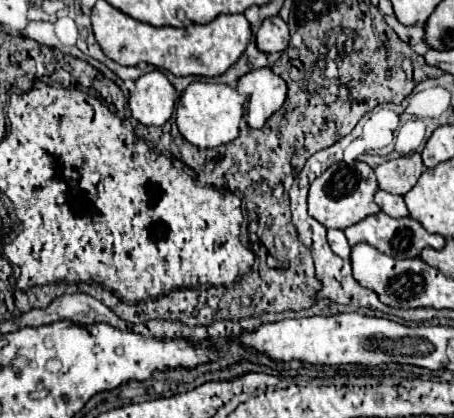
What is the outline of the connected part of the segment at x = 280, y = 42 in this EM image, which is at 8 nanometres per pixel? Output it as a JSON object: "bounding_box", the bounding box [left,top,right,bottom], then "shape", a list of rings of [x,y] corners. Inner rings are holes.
{"bounding_box":[256,16,288,52],"shape":[[[280,16],[266,18],[256,34],[256,46],[260,52],[282,52],[288,46],[288,26]]]}

